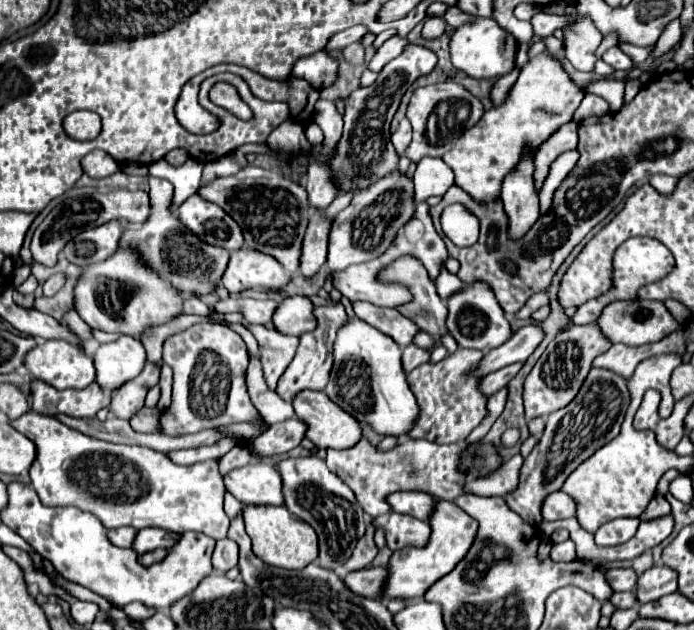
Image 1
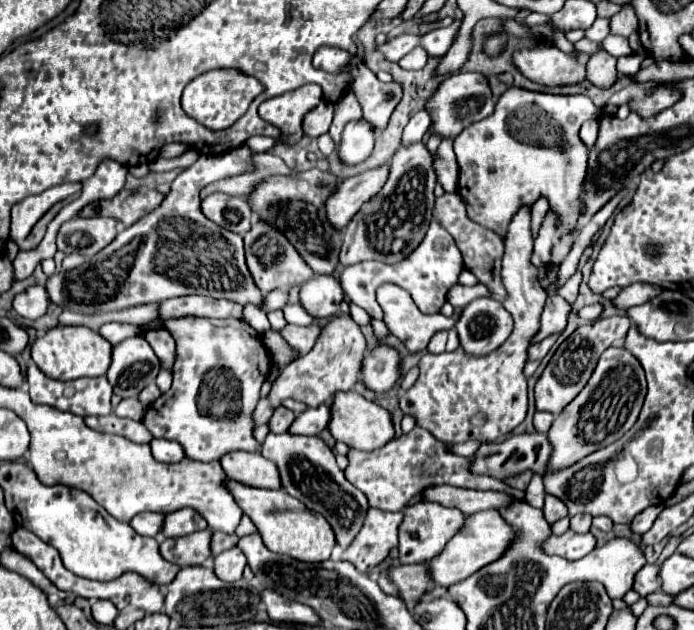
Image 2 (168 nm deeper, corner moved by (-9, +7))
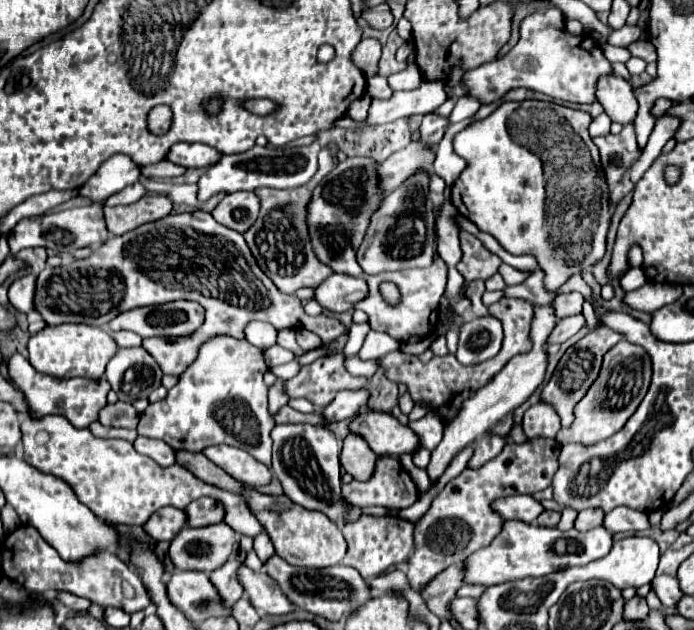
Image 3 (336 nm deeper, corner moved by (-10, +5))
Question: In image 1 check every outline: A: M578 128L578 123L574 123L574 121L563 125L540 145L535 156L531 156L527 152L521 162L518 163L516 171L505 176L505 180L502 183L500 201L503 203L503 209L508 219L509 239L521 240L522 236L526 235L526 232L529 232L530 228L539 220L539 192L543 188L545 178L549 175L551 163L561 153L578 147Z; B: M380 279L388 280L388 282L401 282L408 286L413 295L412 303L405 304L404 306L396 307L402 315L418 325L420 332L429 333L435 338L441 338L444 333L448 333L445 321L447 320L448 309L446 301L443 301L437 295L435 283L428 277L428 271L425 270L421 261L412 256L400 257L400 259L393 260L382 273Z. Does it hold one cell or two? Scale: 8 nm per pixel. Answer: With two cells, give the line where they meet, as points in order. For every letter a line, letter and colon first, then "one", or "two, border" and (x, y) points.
A: two, border (534, 156), (532, 183), (538, 192)
B: one

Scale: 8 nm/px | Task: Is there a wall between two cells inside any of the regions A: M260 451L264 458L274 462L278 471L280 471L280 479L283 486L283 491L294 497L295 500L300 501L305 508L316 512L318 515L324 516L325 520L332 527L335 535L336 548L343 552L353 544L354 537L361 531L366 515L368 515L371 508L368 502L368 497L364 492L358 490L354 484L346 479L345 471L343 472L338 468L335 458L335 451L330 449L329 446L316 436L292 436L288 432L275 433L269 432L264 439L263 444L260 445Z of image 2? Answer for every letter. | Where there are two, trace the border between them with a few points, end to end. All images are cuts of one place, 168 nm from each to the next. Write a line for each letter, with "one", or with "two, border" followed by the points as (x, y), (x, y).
A: one

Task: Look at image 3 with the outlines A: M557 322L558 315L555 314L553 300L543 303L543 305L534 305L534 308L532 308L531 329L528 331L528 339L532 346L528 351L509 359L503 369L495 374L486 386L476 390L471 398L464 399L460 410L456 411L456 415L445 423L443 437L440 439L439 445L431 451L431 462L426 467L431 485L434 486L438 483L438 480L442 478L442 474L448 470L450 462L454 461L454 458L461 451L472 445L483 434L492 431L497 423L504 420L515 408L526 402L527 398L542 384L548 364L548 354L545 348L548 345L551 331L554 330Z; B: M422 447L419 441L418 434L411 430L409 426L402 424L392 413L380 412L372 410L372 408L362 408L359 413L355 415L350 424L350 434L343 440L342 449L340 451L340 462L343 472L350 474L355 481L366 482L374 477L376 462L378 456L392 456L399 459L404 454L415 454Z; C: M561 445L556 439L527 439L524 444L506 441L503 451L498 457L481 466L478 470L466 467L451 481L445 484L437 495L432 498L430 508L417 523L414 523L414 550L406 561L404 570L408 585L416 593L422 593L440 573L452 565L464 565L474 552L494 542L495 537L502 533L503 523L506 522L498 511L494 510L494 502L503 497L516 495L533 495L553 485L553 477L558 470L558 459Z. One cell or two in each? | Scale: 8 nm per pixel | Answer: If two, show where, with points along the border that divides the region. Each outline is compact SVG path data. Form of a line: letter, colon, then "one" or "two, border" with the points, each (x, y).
A: one
B: two, border (350, 433), (359, 433), (378, 455)
C: one

